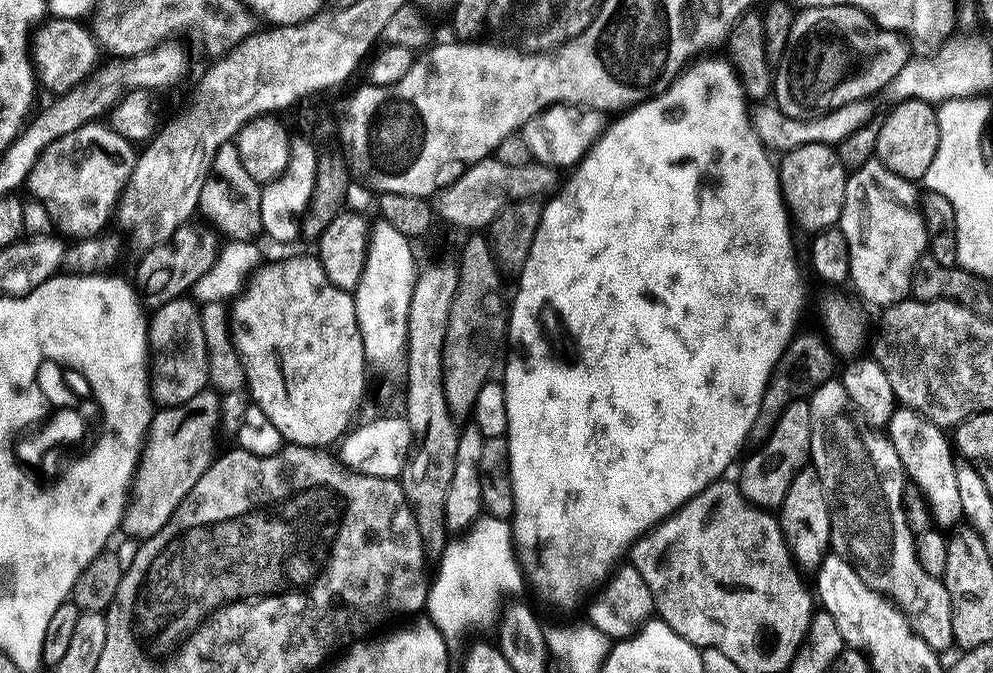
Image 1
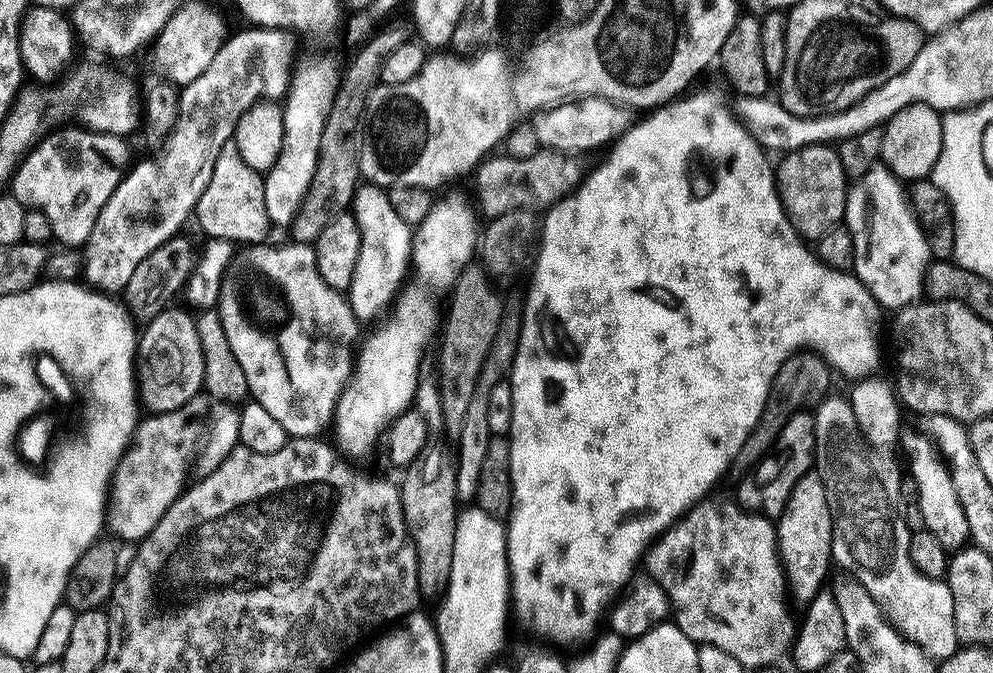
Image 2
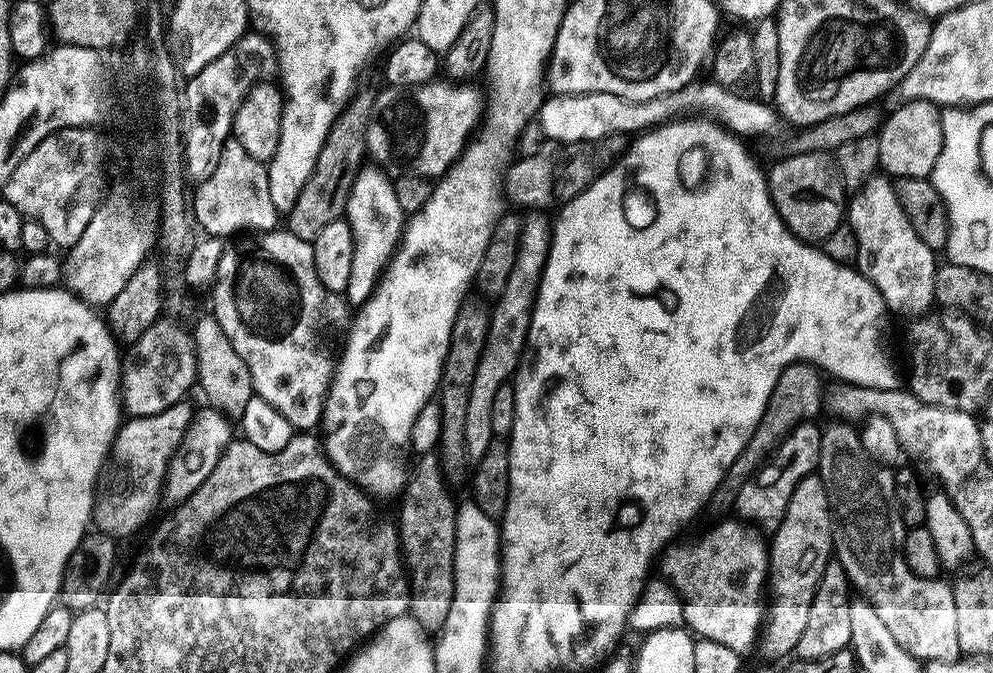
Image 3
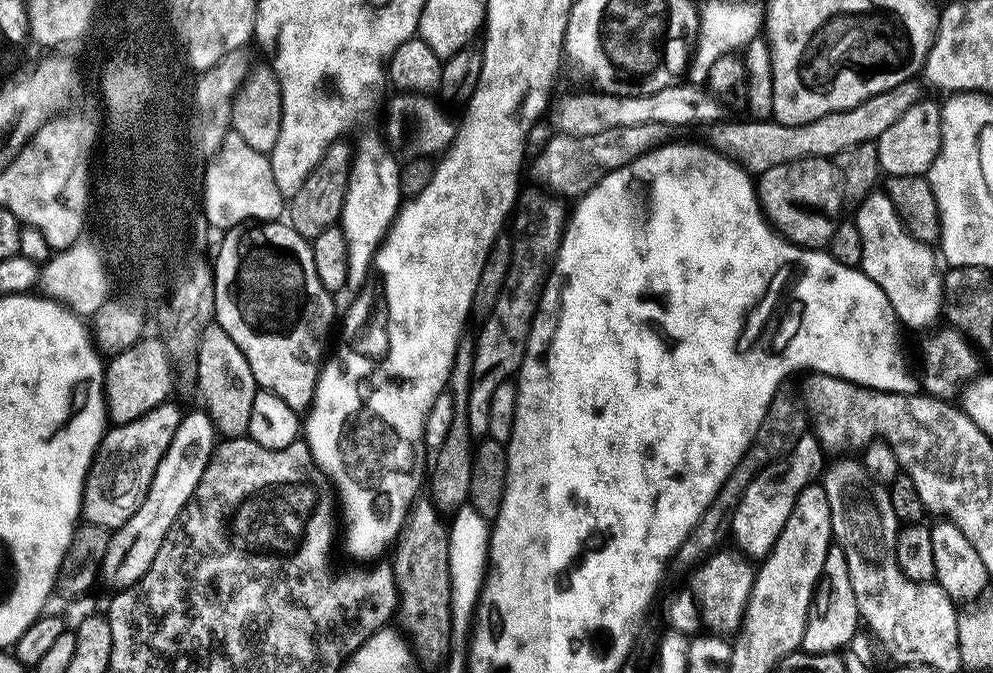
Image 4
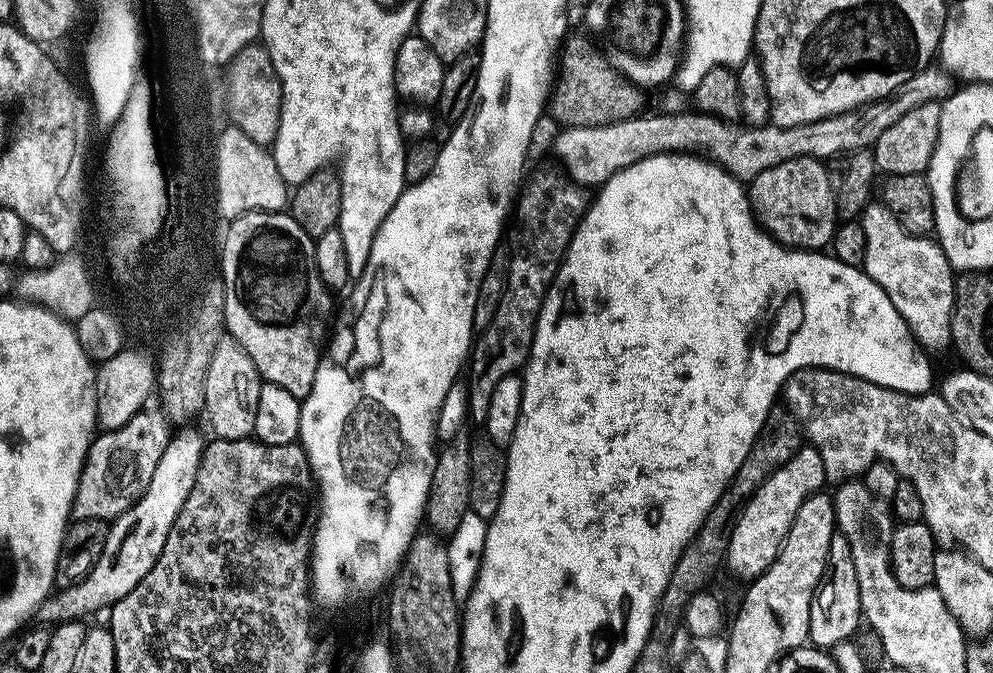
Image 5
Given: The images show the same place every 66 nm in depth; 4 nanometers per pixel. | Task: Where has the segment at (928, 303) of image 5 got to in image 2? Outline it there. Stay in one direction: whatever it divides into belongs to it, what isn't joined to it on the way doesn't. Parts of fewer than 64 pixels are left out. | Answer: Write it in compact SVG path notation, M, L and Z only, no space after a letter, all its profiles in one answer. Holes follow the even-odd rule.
M877 166L858 184L864 187L864 192L859 192L856 186L848 188L843 219L854 238L854 275L867 286L881 309L906 308L917 303L926 292L925 277L930 263L928 240L912 213L901 181L891 172Z

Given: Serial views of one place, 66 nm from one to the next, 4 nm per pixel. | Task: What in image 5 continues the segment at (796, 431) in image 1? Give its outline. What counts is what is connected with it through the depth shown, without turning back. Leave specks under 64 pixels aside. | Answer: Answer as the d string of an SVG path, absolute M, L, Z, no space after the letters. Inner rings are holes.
M811 446L801 447L781 468L774 470L774 474L770 474L770 478L766 478L766 482L762 482L762 486L758 486L756 493L746 502L730 538L726 568L743 582L751 582L761 576L774 558L778 558L786 534L790 534L794 514L798 514L802 502L821 491L825 484L824 467L818 450Z

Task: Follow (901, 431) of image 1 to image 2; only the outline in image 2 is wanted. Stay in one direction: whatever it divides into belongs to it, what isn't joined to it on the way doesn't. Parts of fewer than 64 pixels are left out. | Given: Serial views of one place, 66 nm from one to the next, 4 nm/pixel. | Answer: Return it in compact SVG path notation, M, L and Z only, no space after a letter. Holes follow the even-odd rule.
M923 435L908 436L902 440L902 448L912 452L912 472L910 478L918 486L918 498L922 506L922 522L927 532L934 534L944 549L959 550L969 543L970 522L966 522L966 510L958 502L958 494L954 490L952 475L948 467L938 457L934 444L930 443Z

